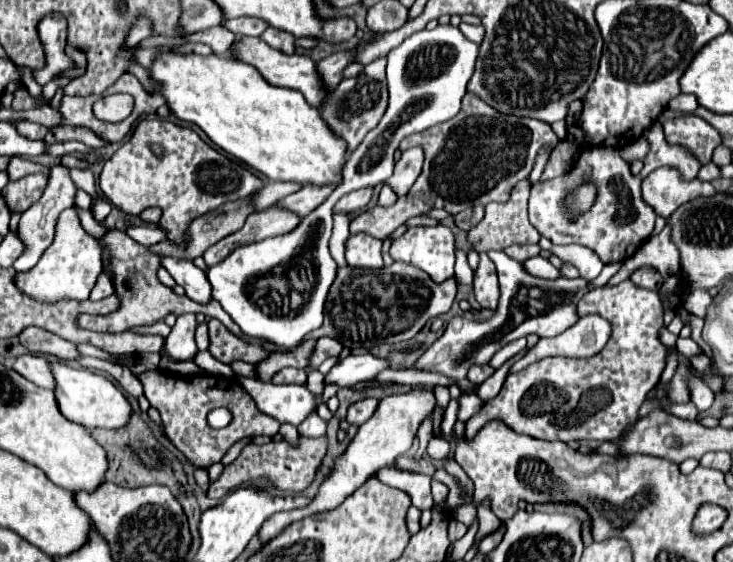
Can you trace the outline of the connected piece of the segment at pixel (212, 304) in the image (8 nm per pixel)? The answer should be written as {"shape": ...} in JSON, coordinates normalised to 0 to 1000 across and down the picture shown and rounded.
{"shape":[[[149,411],[143,418],[143,425],[138,429],[138,440],[149,440],[151,447],[151,482],[154,482],[154,509],[157,521],[165,532],[162,553],[151,557],[151,560],[121,560],[111,559],[108,564],[108,578],[113,585],[121,589],[138,589],[138,593],[165,593],[165,589],[176,589],[179,582],[192,582],[192,578],[209,578],[222,571],[231,557],[236,560],[250,560],[250,557],[277,557],[282,564],[293,564],[299,568],[315,593],[321,593],[323,600],[342,609],[352,610],[364,625],[397,625],[394,617],[378,617],[366,607],[347,603],[329,593],[329,585],[312,568],[312,560],[307,560],[304,546],[296,536],[285,536],[285,539],[263,539],[258,528],[244,528],[236,521],[236,514],[225,511],[217,504],[214,496],[214,479],[217,479],[217,457],[211,457],[201,440],[184,432],[181,425],[176,425],[171,411]]]}

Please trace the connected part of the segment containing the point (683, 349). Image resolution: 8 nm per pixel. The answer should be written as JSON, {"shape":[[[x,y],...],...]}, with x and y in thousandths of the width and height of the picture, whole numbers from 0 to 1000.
{"shape":[[[924,603],[924,625],[935,635],[945,635],[945,632],[954,632],[956,628],[956,617],[945,607],[945,603]]]}

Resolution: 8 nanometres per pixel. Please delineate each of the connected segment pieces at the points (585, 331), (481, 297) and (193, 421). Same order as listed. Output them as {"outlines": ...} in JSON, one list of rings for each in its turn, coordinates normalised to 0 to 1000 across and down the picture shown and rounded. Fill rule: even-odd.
{"outlines":[[[[798,560],[793,564],[776,589],[754,600],[754,603],[738,603],[727,625],[722,625],[716,635],[705,639],[694,664],[705,664],[716,657],[719,649],[754,632],[768,635],[806,635],[814,632],[834,596],[834,575],[823,568],[820,560]]],[[[656,454],[653,479],[648,482],[648,528],[656,539],[656,546],[675,553],[678,550],[678,525],[681,525],[681,504],[678,504],[678,482],[673,475],[673,464]]],[[[211,655],[190,665],[190,678],[195,681],[198,706],[203,710],[206,724],[220,735],[228,778],[261,820],[263,831],[282,835],[291,824],[299,824],[310,799],[334,778],[375,778],[381,767],[381,753],[372,742],[356,738],[345,710],[340,710],[340,699],[318,671],[296,674],[293,667],[233,669]],[[293,724],[310,724],[318,738],[315,753],[304,763],[291,763],[282,753],[282,735]]]]}

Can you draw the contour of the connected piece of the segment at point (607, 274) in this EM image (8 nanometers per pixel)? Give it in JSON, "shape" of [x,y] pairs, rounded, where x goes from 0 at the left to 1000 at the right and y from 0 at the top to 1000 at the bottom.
{"shape":[[[825,472],[825,475],[823,475],[823,482],[820,482],[820,489],[809,500],[809,507],[812,507],[812,511],[825,507],[825,504],[828,504],[828,500],[831,500],[831,496],[834,496],[834,493],[847,479],[847,475],[850,475],[850,472]]]}

